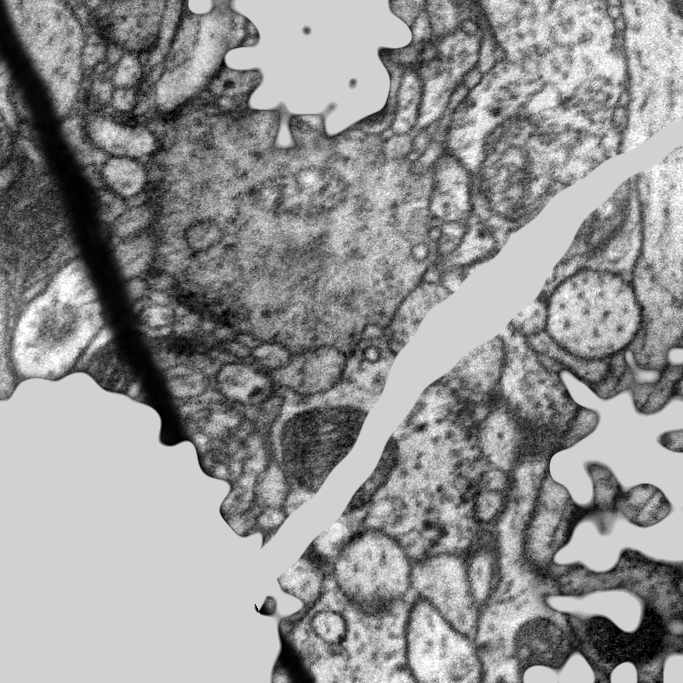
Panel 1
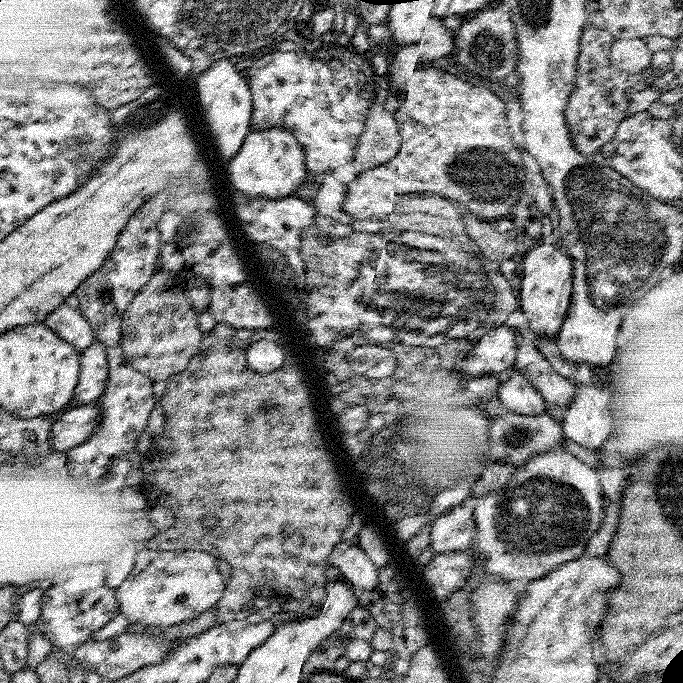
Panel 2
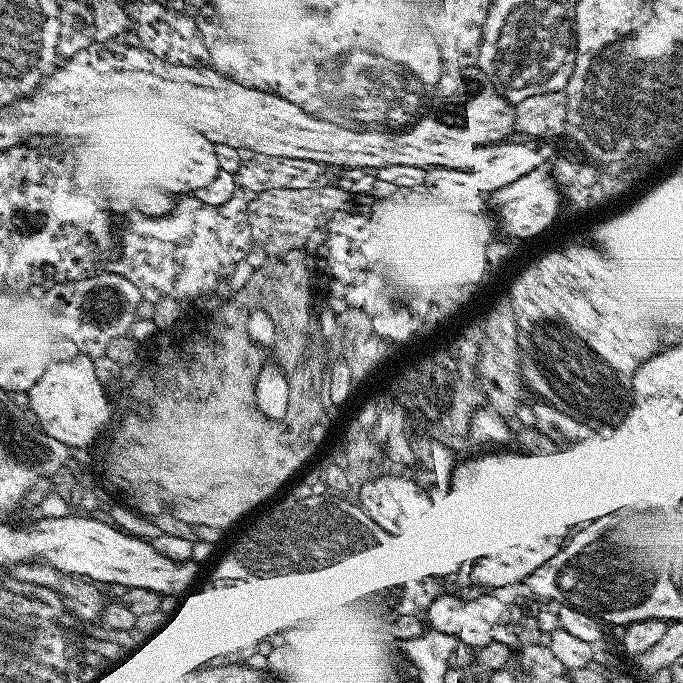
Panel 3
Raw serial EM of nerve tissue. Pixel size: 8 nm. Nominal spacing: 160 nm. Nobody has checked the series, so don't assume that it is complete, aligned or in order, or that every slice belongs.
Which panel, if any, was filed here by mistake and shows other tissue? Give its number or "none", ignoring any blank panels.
none

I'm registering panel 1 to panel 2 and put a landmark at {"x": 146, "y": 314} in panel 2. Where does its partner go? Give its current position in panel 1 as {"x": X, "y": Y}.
{"x": 498, "y": 379}

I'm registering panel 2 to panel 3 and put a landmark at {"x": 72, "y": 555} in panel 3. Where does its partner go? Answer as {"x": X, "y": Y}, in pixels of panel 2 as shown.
{"x": 292, "y": 657}

